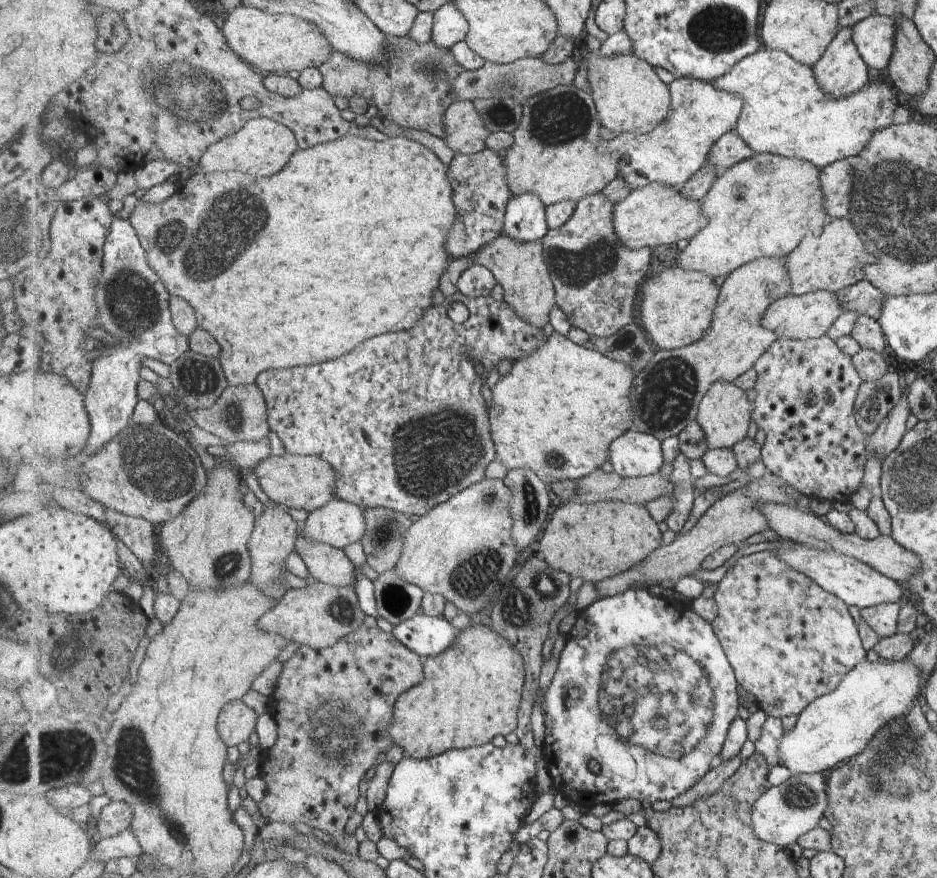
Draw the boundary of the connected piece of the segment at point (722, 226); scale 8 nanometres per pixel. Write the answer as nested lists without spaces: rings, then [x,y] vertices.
[[[756,153],[754,157],[721,172],[703,201],[702,207],[705,217],[709,217],[709,224],[682,246],[679,266],[719,278],[729,276],[734,270],[758,258],[787,257],[809,233],[821,234],[830,219],[821,173],[822,169],[808,160],[773,153]]]

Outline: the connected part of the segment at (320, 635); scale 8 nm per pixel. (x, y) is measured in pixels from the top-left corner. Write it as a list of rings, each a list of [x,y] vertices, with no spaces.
[[[316,581],[300,589],[289,588],[287,594],[261,618],[259,625],[265,632],[283,635],[290,642],[298,643],[300,647],[307,645],[314,649],[324,649],[335,646],[344,636],[359,630],[363,626],[363,620],[365,620],[365,612],[359,606],[355,587],[343,588]]]

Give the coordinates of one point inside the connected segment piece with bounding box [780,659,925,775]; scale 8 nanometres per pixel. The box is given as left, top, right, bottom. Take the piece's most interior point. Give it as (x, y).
(835, 727)

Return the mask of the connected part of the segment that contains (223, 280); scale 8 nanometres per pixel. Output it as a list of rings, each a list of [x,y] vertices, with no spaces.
[[[347,135],[339,140],[321,143],[314,147],[299,148],[280,173],[272,177],[259,177],[259,180],[254,180],[253,184],[249,186],[249,194],[258,196],[265,210],[263,212],[265,226],[257,230],[255,238],[253,234],[243,232],[243,228],[237,226],[237,224],[253,224],[253,220],[241,222],[237,218],[235,220],[225,218],[227,212],[221,214],[221,208],[227,208],[227,206],[225,204],[221,206],[221,198],[219,198],[219,202],[213,204],[209,218],[199,228],[195,244],[189,250],[187,250],[189,232],[185,232],[175,252],[171,254],[163,252],[163,248],[159,246],[159,254],[153,252],[147,255],[149,260],[152,259],[151,266],[164,280],[172,296],[187,299],[195,307],[198,326],[211,332],[212,338],[217,341],[218,346],[221,346],[221,354],[218,359],[221,362],[221,371],[226,374],[227,382],[235,386],[253,385],[257,377],[265,371],[320,365],[327,360],[335,360],[335,358],[349,354],[362,342],[377,335],[401,332],[413,328],[420,321],[423,313],[433,304],[433,294],[439,288],[441,276],[455,260],[450,255],[447,245],[450,232],[458,221],[458,208],[454,201],[454,190],[448,172],[449,167],[433,150],[407,136],[374,141],[362,136]]]

